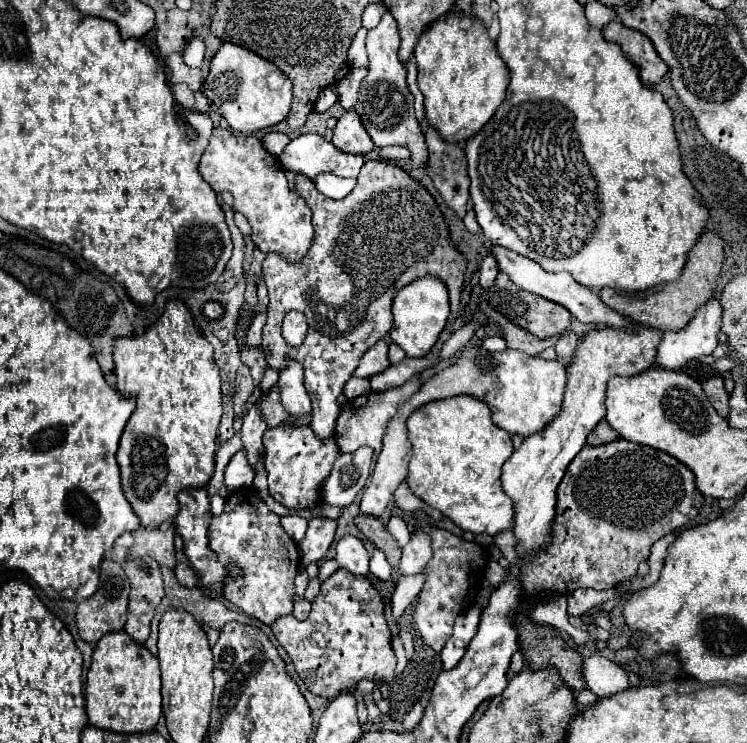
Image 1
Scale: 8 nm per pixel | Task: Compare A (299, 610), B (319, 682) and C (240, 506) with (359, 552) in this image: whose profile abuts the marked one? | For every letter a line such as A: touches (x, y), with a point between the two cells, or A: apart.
A: apart
B: touches (352, 573)
C: apart

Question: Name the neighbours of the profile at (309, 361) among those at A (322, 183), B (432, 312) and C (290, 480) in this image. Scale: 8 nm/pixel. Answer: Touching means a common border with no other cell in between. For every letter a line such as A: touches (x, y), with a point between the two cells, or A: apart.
A: touches (332, 197)
B: touches (409, 283)
C: touches (317, 435)

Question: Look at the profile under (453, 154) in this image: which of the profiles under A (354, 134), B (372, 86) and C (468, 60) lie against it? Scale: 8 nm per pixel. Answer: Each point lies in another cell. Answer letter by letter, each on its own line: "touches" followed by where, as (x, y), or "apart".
A: apart
B: touches (426, 147)
C: touches (442, 136)

